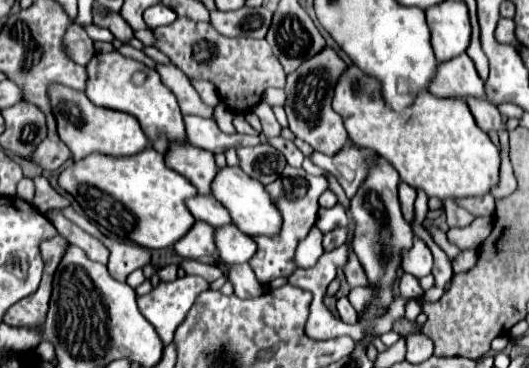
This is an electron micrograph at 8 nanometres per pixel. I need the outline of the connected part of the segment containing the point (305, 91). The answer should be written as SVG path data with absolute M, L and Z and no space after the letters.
M324 46L316 56L302 62L302 66L290 72L286 78L284 106L288 106L292 114L302 114L302 140L308 142L314 150L320 150L324 154L334 154L348 142L344 120L332 108L334 88L340 82L340 78L346 74L346 68L348 66L334 50L330 46Z

